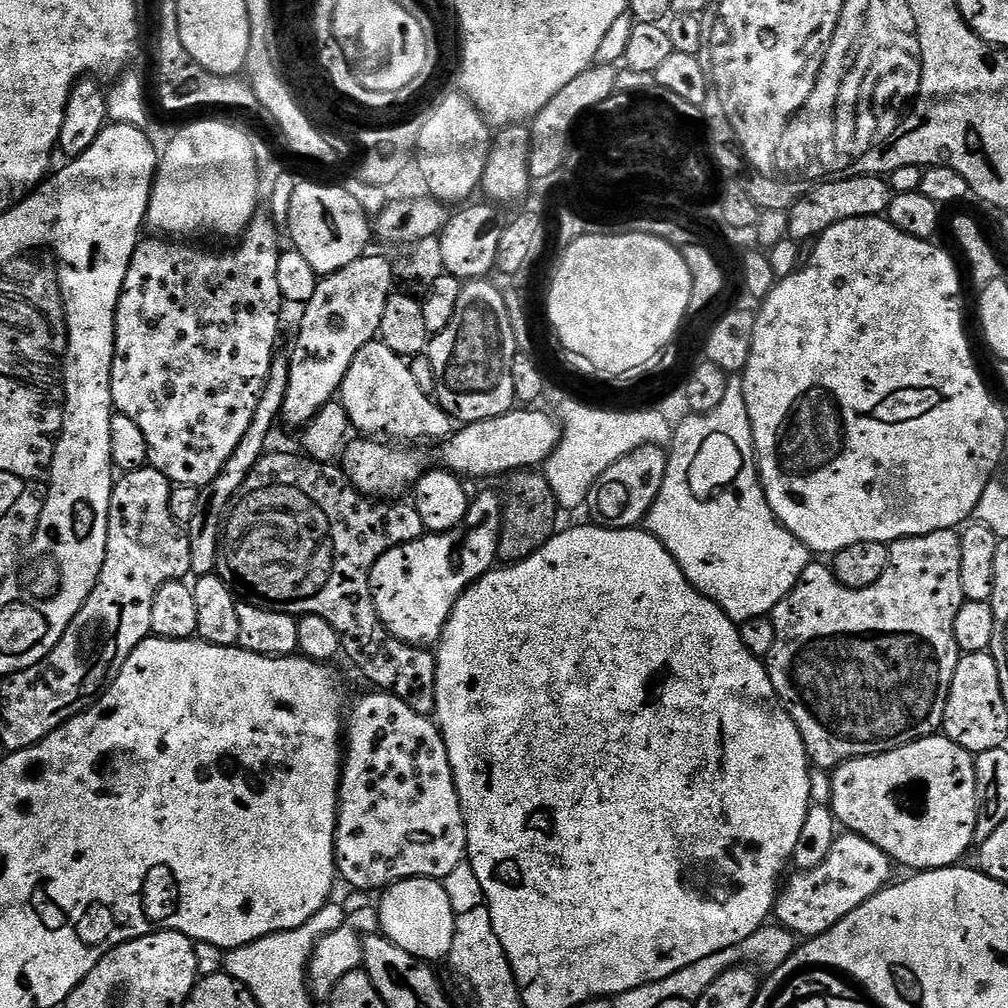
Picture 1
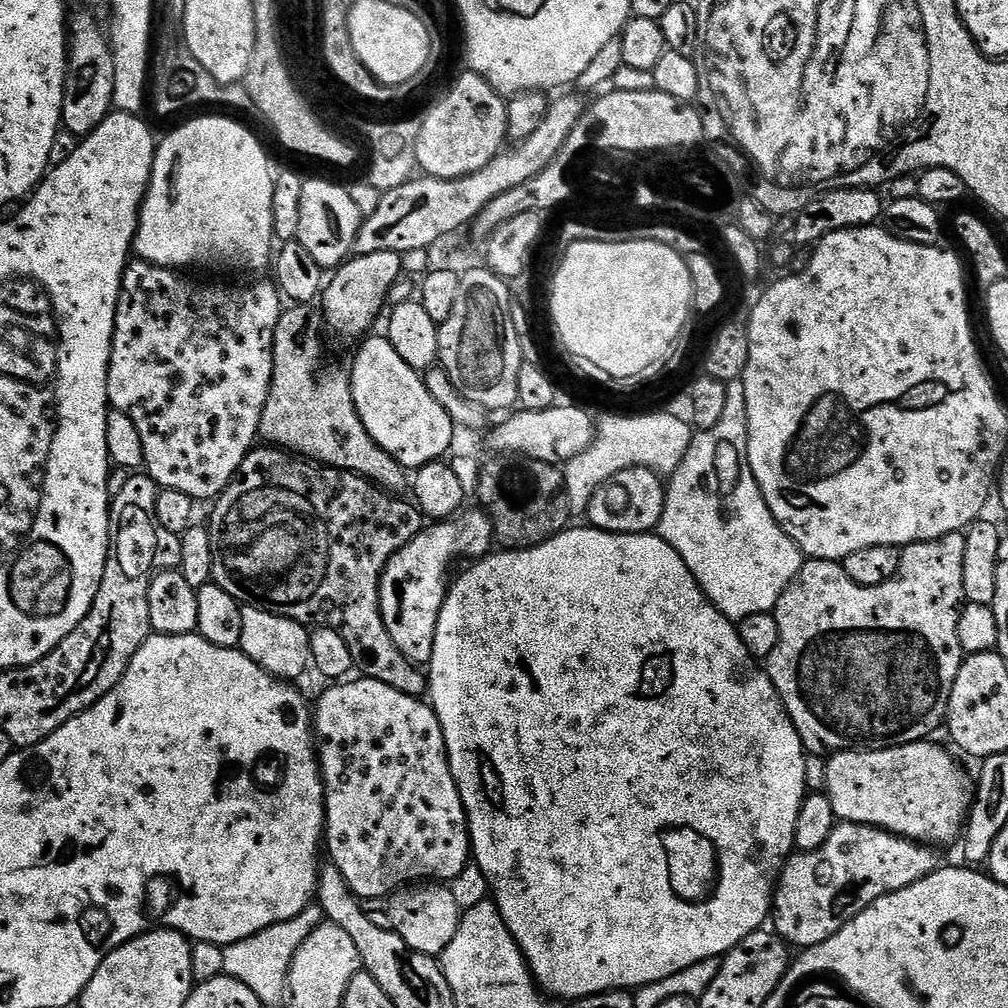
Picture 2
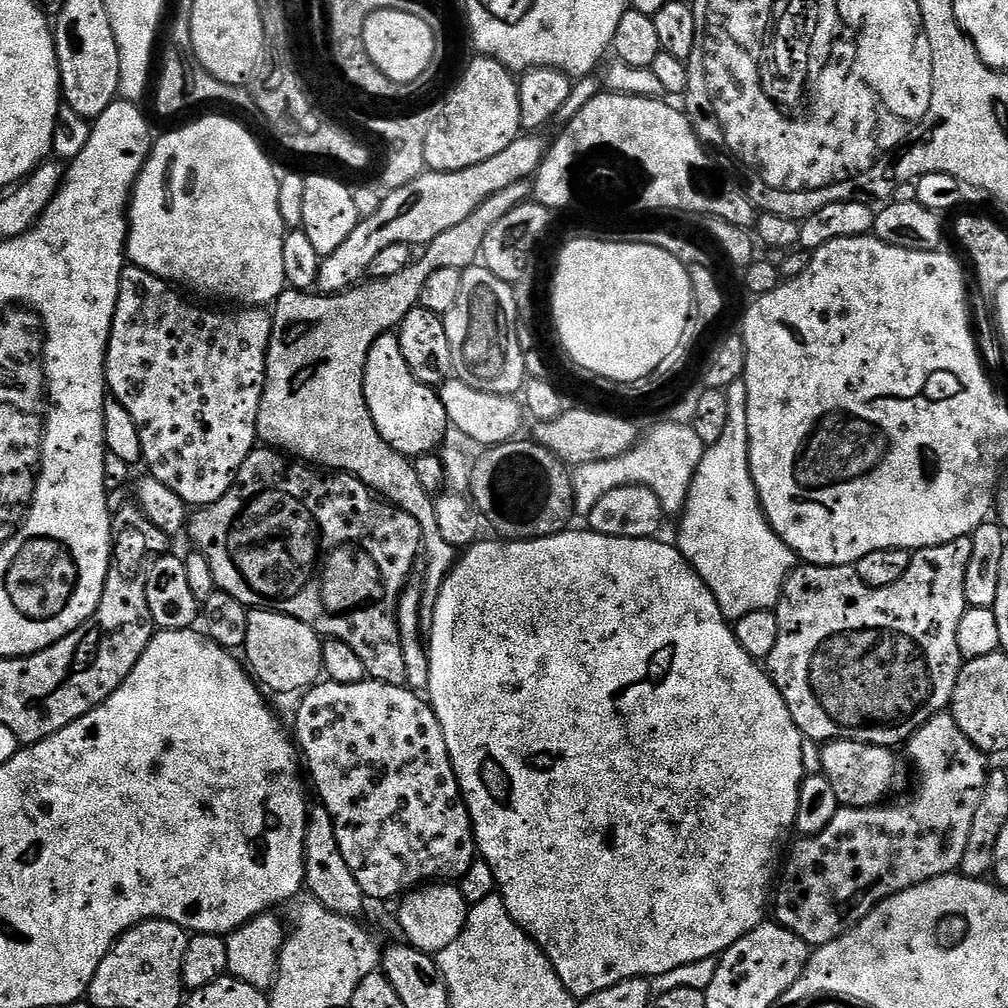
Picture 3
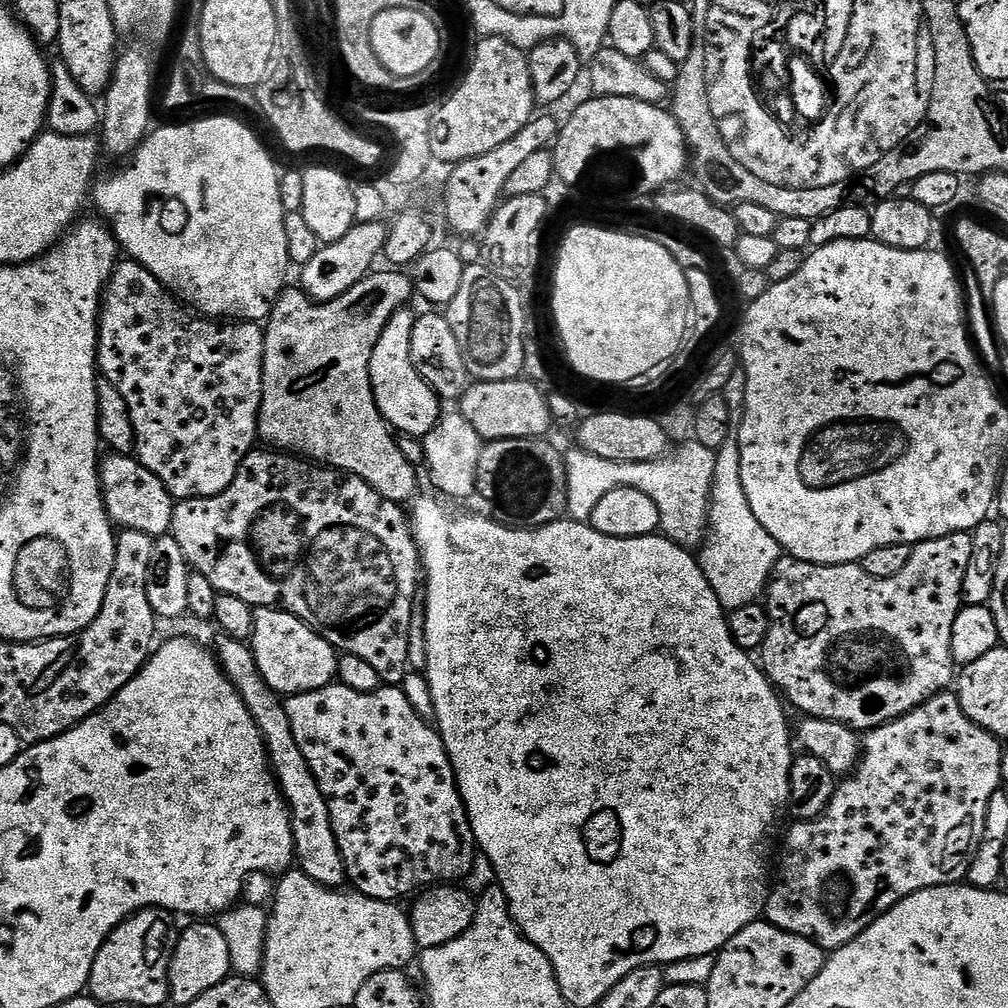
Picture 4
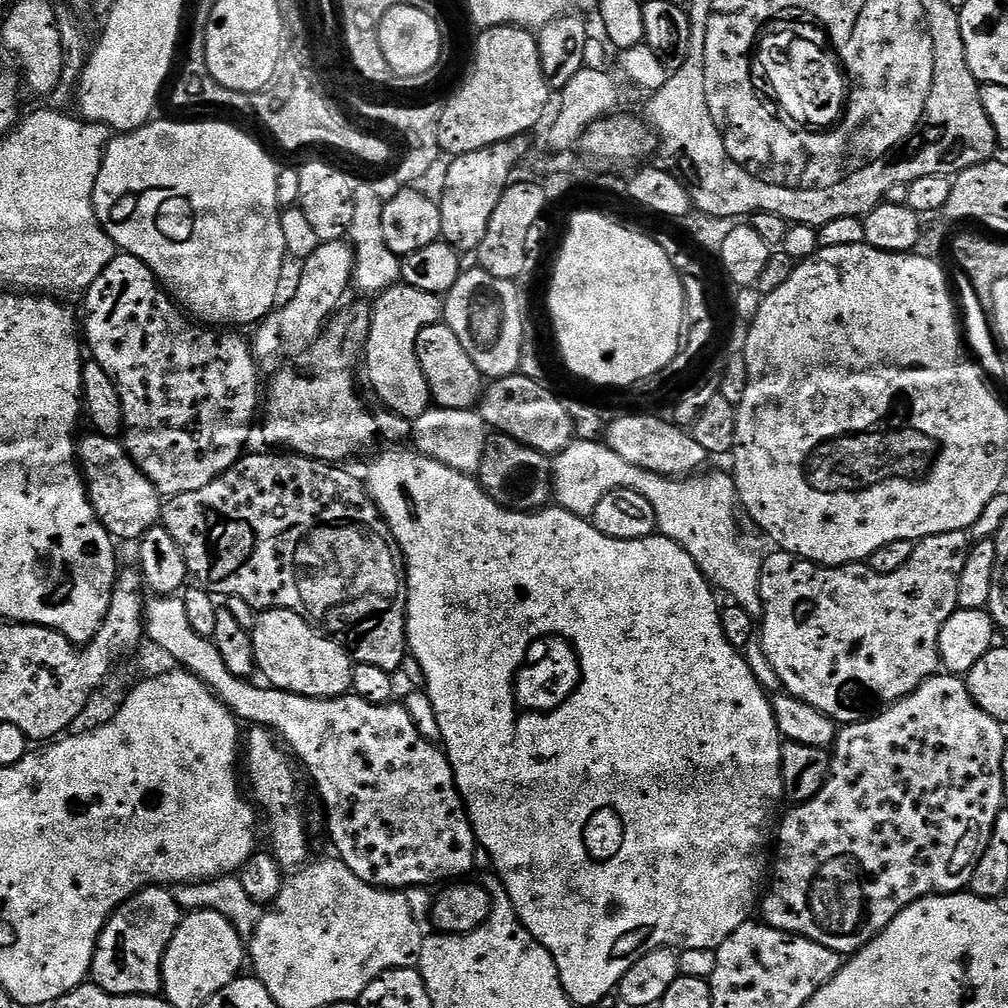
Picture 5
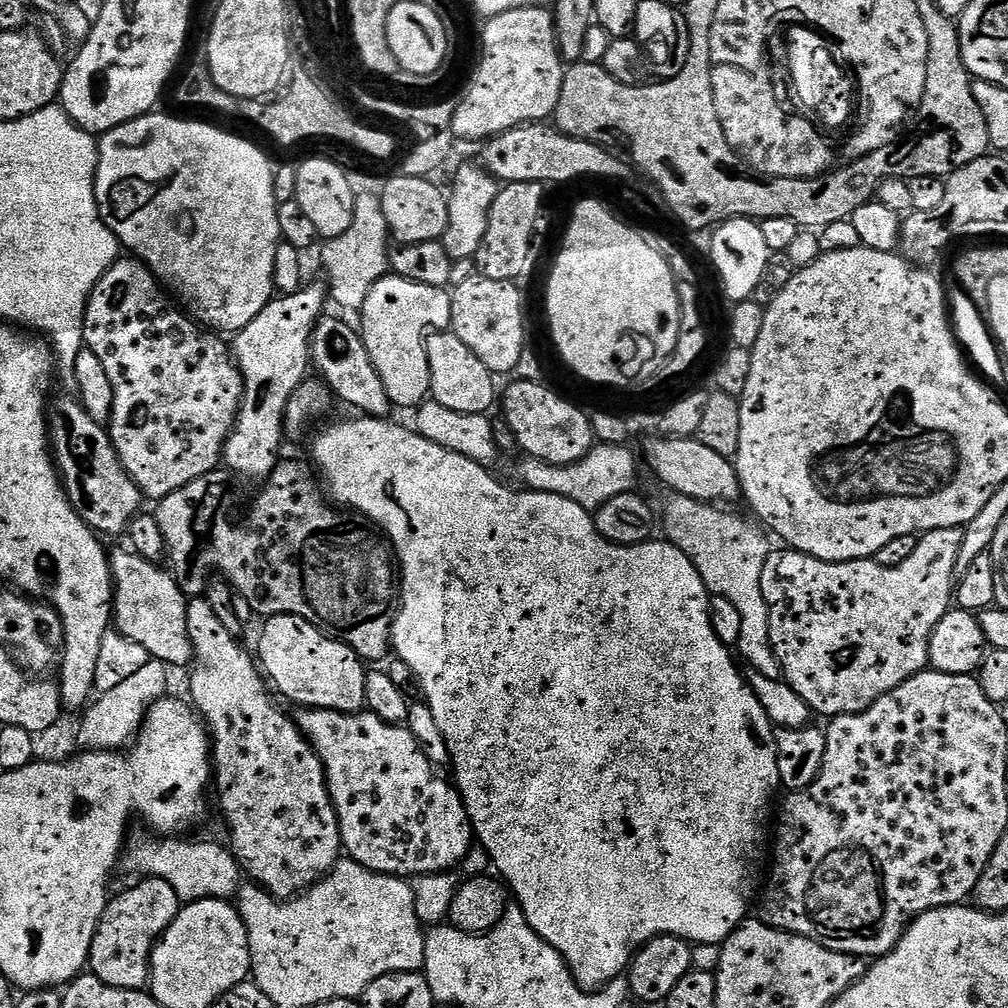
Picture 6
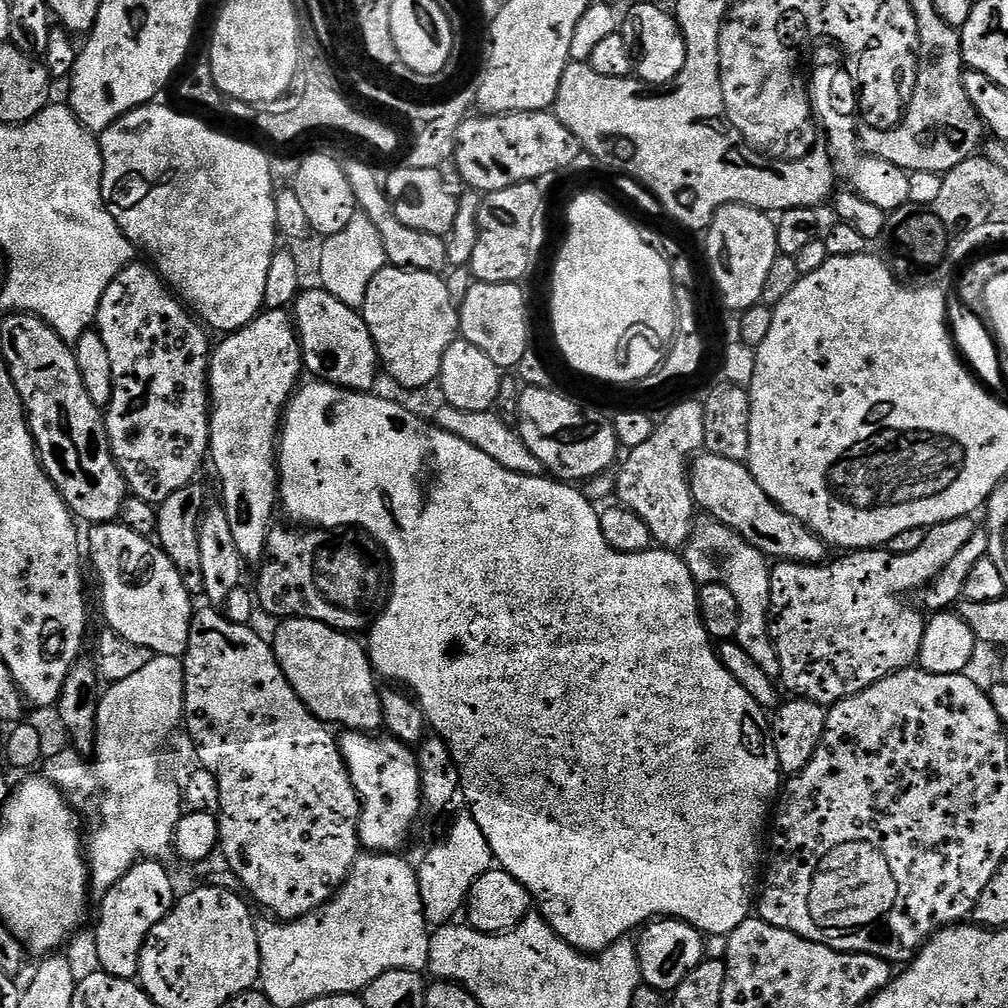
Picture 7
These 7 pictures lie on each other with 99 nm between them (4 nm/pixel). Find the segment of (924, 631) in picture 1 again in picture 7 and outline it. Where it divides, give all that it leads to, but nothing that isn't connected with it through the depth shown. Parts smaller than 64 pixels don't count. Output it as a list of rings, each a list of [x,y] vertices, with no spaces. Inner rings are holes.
[[[963,516],[962,518],[954,518],[950,522],[942,522],[941,524],[934,525],[933,528],[928,529],[926,542],[922,542],[922,546],[918,546],[918,550],[913,550],[911,554],[894,554],[885,550],[883,547],[879,547],[871,550],[856,550],[851,554],[841,555],[844,556],[841,560],[834,561],[835,559],[833,559],[831,562],[822,564],[796,564],[792,560],[777,563],[772,568],[772,585],[770,586],[770,602],[772,603],[770,627],[772,630],[772,645],[776,647],[778,662],[780,663],[779,683],[783,687],[785,684],[792,691],[789,693],[793,697],[813,700],[816,704],[831,706],[839,700],[846,700],[851,696],[856,696],[862,690],[874,686],[882,678],[892,676],[895,672],[902,672],[906,668],[913,667],[917,663],[920,655],[926,616],[919,607],[916,607],[917,609],[911,608],[900,596],[906,595],[907,592],[914,591],[913,593],[915,593],[917,590],[923,590],[928,587],[928,583],[958,555],[958,550],[962,550],[962,546],[966,546],[966,542],[970,542],[970,538],[974,538],[974,534],[978,530],[978,524],[975,524],[974,521],[975,519],[972,516]]]

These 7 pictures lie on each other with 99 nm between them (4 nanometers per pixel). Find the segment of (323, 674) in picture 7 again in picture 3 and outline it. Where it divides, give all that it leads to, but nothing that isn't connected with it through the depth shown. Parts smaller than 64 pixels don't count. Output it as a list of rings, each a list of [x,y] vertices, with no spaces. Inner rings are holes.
[[[254,608],[248,613],[242,656],[245,656],[243,659],[251,675],[269,693],[300,694],[317,683],[324,671],[323,648],[322,637],[298,618],[284,612],[273,612],[271,608]]]

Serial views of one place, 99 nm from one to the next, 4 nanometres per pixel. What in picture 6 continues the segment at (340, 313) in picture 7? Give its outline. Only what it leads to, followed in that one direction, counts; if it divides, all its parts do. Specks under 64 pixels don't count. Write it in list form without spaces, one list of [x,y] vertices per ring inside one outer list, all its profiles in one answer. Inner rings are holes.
[[[331,314],[325,315],[312,331],[310,364],[316,368],[319,379],[328,385],[328,391],[337,401],[357,408],[357,413],[377,418],[391,417],[394,406],[386,394],[386,386],[382,386],[382,378],[378,378],[378,370],[374,370],[374,362],[370,362],[370,354],[364,345],[364,338],[355,327],[352,328],[344,320],[335,320]]]

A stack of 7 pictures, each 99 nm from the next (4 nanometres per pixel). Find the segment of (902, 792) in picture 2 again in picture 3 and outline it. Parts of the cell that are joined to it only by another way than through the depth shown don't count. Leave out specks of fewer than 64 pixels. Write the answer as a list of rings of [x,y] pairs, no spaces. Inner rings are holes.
[[[830,740],[820,752],[822,775],[834,786],[841,805],[846,808],[870,808],[887,801],[900,776],[900,760],[892,748],[863,744],[857,740]]]

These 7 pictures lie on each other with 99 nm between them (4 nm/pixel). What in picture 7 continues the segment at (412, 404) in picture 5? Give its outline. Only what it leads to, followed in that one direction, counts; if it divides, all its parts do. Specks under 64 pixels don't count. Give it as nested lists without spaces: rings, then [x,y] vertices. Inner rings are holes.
[[[385,266],[378,270],[378,274],[375,274],[373,280],[369,284],[369,288],[365,292],[365,300],[362,307],[362,315],[366,326],[370,326],[370,334],[374,338],[376,343],[376,354],[379,363],[388,371],[388,376],[396,384],[401,384],[404,388],[428,388],[437,383],[440,378],[440,371],[442,370],[442,358],[446,354],[446,350],[452,343],[454,343],[460,336],[460,314],[458,311],[457,301],[452,301],[452,292],[448,289],[448,284],[444,281],[443,275],[435,272],[419,272],[418,270],[410,270],[409,268],[394,268],[391,266]]]

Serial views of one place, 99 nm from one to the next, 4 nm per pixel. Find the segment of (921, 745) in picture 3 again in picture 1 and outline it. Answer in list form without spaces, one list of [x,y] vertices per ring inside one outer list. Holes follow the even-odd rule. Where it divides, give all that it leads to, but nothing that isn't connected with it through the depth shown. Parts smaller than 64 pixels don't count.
[[[837,835],[834,846],[830,846],[830,855],[823,860],[822,866],[796,874],[788,885],[785,883],[779,889],[774,905],[775,923],[800,938],[821,936],[842,922],[846,914],[862,906],[862,902],[893,883],[892,868],[893,860],[873,843],[866,842],[861,836]]]

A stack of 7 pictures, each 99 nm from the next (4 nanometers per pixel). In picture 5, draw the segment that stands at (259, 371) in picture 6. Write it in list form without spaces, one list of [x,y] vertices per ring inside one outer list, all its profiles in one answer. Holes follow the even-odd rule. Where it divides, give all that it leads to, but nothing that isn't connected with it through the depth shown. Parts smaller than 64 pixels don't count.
[[[344,240],[322,242],[310,258],[302,261],[304,268],[300,272],[300,281],[296,284],[296,293],[288,301],[268,313],[255,329],[256,337],[251,337],[252,355],[264,374],[275,373],[291,356],[299,352],[307,353],[320,338],[329,320],[341,307],[340,299],[348,292],[353,283],[356,255],[350,243]]]

